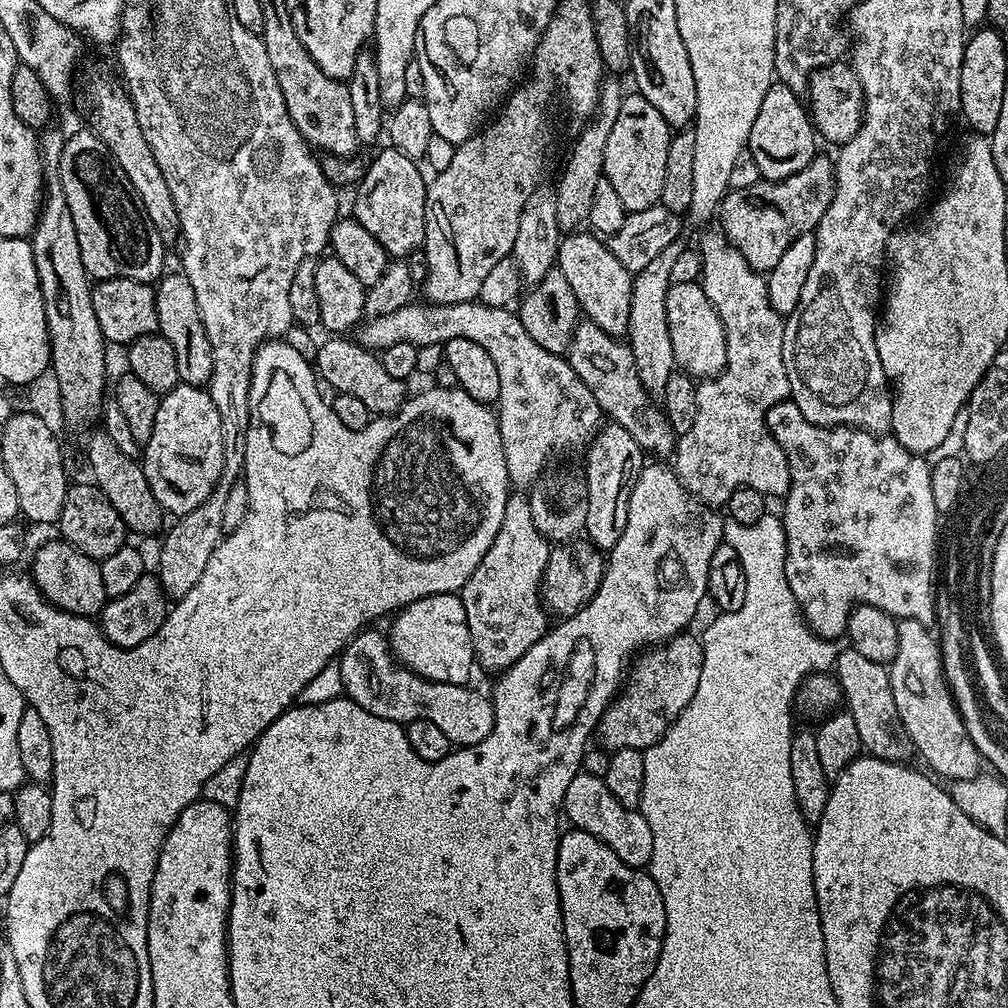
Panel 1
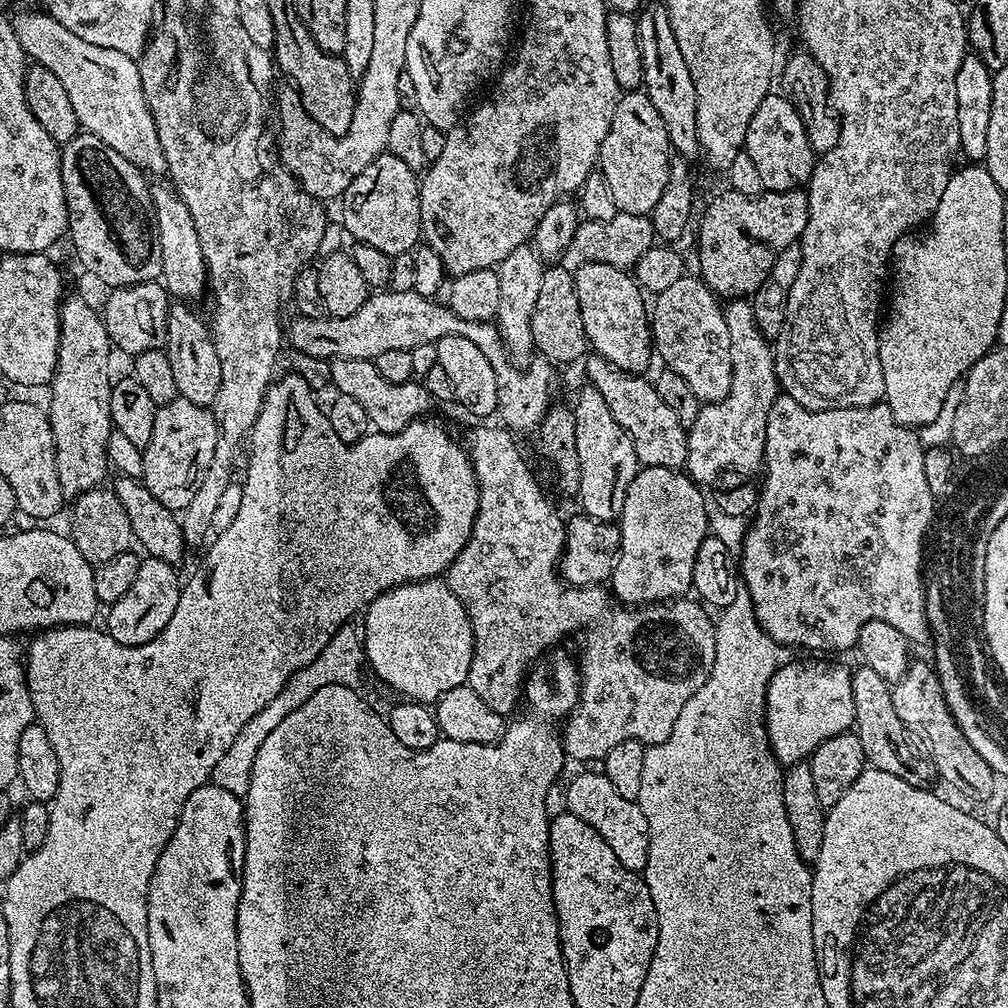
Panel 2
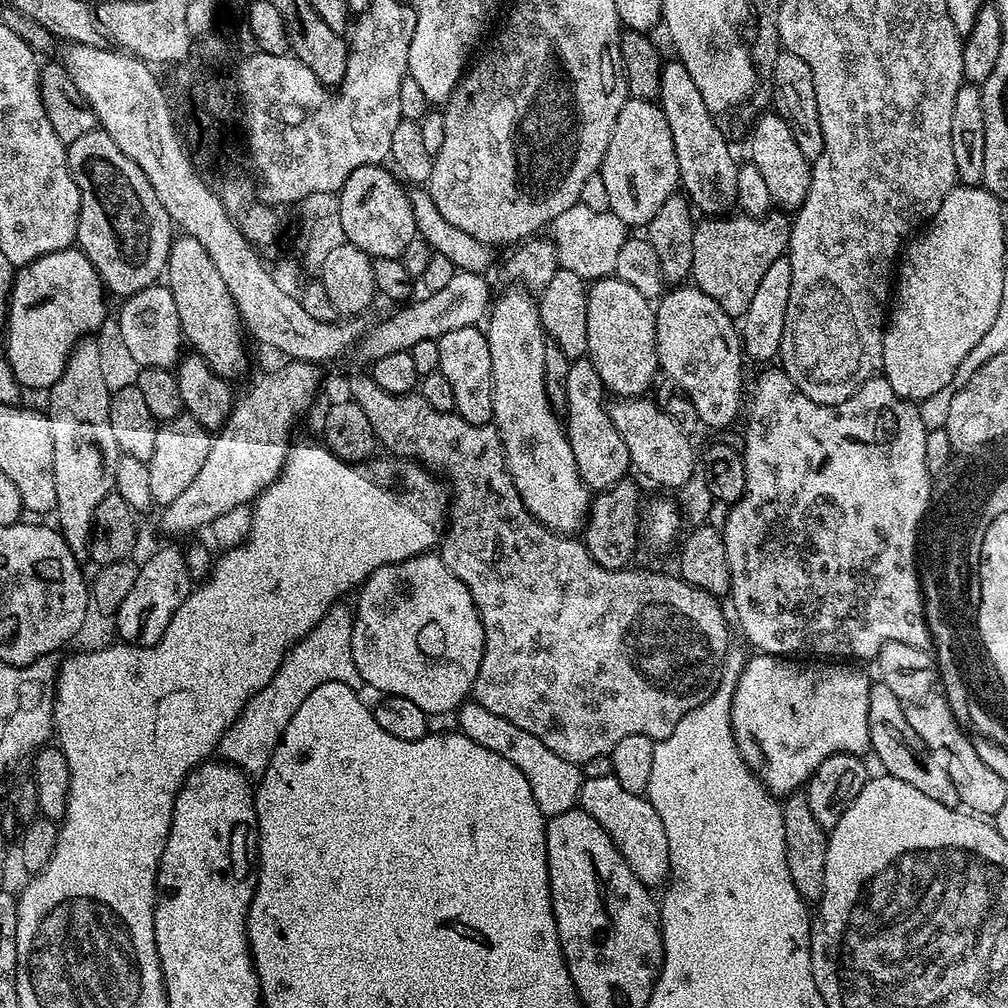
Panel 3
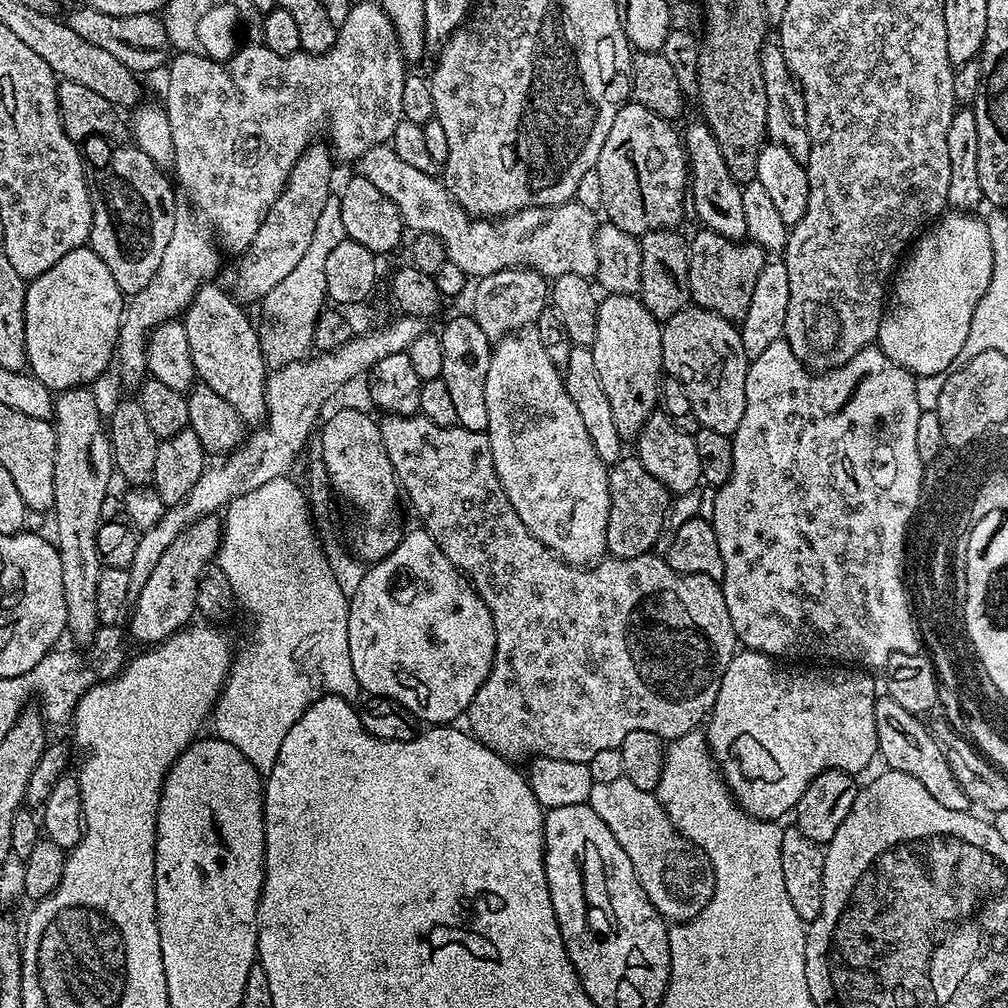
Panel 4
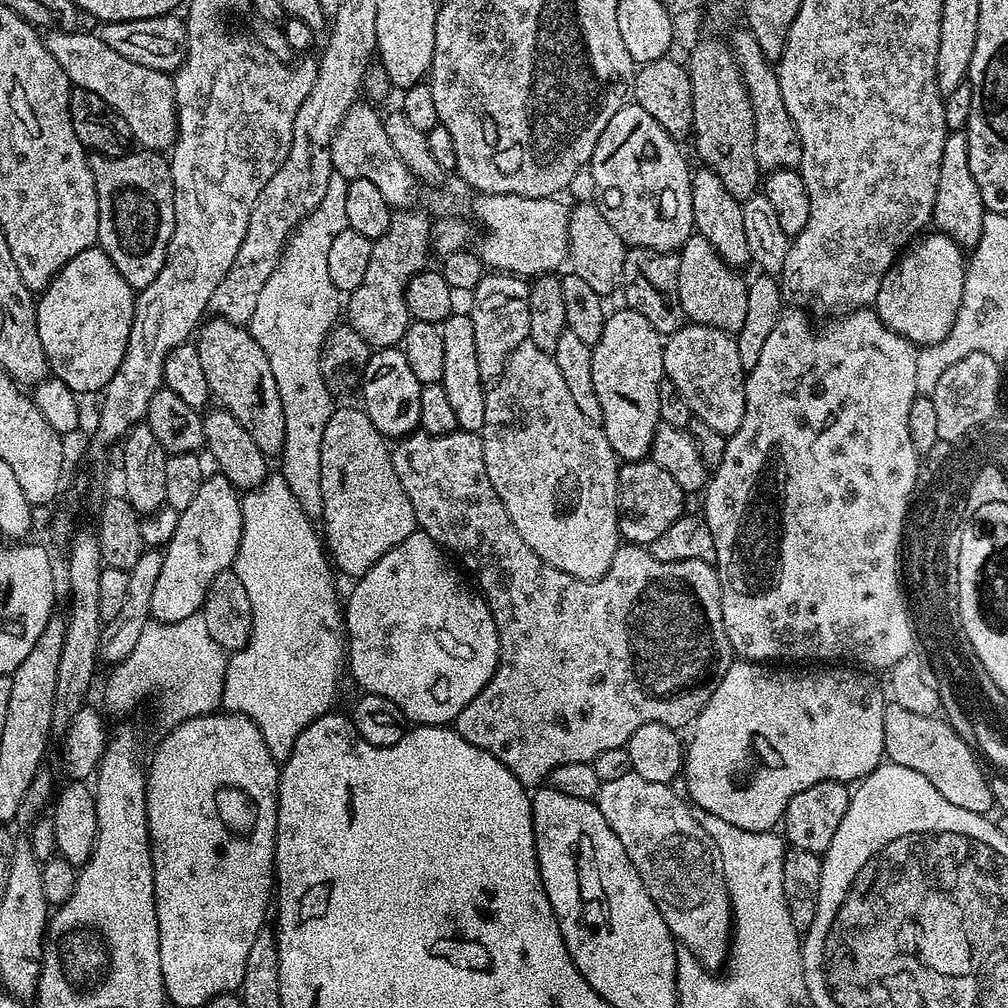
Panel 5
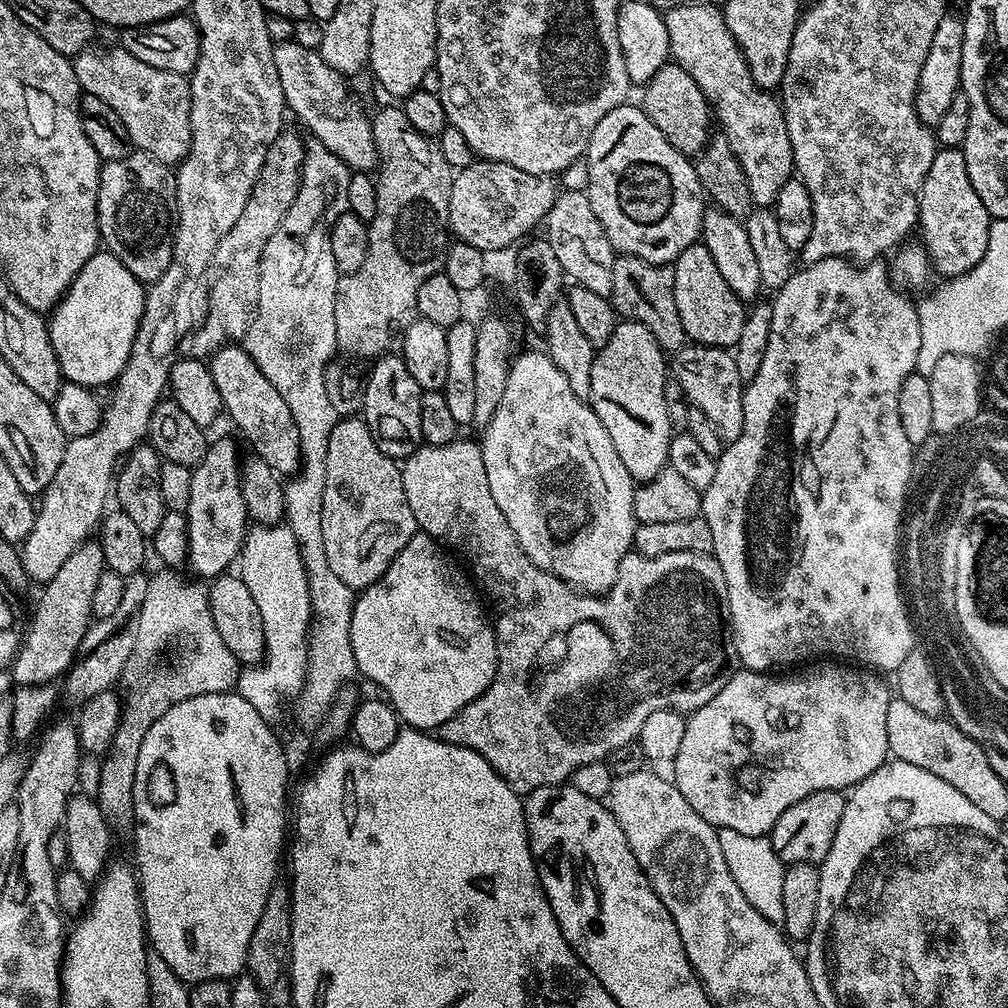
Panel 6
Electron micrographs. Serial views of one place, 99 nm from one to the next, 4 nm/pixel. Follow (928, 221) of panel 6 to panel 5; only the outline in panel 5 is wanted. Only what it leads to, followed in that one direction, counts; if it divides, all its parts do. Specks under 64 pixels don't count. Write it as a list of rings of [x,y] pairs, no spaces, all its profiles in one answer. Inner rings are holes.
[[[967,131],[949,132],[946,146],[942,146],[942,166],[938,172],[938,194],[934,198],[932,224],[965,250],[975,249],[982,234],[982,218],[986,209],[982,194],[978,194],[978,182],[970,174],[970,150]]]

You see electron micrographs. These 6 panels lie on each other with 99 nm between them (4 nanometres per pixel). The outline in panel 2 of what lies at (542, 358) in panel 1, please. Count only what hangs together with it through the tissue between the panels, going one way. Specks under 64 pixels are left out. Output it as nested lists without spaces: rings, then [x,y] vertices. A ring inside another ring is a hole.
[[[380,290],[375,294],[369,295],[368,301],[362,306],[362,310],[358,310],[358,314],[350,314],[346,318],[338,318],[327,314],[322,318],[306,318],[305,316],[297,315],[295,317],[296,321],[290,326],[287,325],[286,340],[287,343],[292,343],[302,355],[313,356],[316,360],[331,362],[342,358],[362,358],[363,360],[375,362],[378,354],[386,351],[406,350],[411,352],[413,348],[423,344],[436,345],[439,340],[446,338],[450,334],[458,334],[462,338],[470,338],[470,342],[474,342],[474,346],[478,346],[478,350],[482,350],[482,354],[486,354],[490,366],[494,366],[494,374],[500,379],[498,416],[504,419],[501,420],[503,427],[516,434],[528,432],[531,428],[532,431],[539,429],[540,424],[544,421],[544,415],[554,403],[552,387],[555,386],[556,380],[552,377],[553,365],[548,362],[539,362],[540,364],[529,363],[527,365],[529,368],[523,372],[520,369],[523,367],[508,355],[508,347],[504,345],[502,334],[493,321],[466,322],[466,318],[458,318],[458,314],[454,314],[454,310],[449,308],[447,303],[440,301],[439,304],[438,301],[439,299],[429,298],[414,291],[393,292],[391,290]]]

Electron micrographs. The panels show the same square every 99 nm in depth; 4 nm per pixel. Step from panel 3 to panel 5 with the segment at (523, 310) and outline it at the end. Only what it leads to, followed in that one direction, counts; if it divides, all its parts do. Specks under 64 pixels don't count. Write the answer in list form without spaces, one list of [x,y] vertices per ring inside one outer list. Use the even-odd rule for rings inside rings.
[[[530,342],[521,344],[510,354],[502,374],[485,391],[484,397],[486,398],[486,422],[484,423],[482,439],[486,474],[490,474],[490,486],[494,486],[498,498],[502,498],[502,506],[506,506],[506,514],[510,514],[510,522],[514,522],[514,530],[518,530],[518,534],[522,534],[522,542],[526,542],[526,546],[530,546],[530,550],[534,550],[534,554],[538,554],[538,558],[542,558],[550,566],[554,566],[579,580],[602,578],[602,574],[606,574],[606,570],[610,570],[616,549],[622,543],[620,527],[618,526],[620,508],[616,504],[618,502],[618,470],[620,464],[616,451],[604,437],[603,427],[590,418],[586,418],[586,414],[582,414],[582,410],[578,410],[578,406],[574,403],[574,398],[566,386],[566,381],[562,379],[562,373],[558,371],[558,366],[553,362],[551,355],[538,350],[538,346],[534,346]]]

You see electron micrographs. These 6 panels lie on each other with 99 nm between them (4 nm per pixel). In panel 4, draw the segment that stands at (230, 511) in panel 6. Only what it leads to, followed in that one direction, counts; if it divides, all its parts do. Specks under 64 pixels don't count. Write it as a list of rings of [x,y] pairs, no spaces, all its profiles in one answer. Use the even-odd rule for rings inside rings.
[[[219,515],[204,516],[195,520],[190,527],[162,553],[158,566],[150,578],[146,578],[146,586],[134,598],[130,615],[126,620],[126,628],[136,640],[141,640],[144,646],[155,646],[173,636],[189,623],[188,620],[197,611],[196,599],[198,586],[204,572],[217,559],[221,542],[222,520]]]

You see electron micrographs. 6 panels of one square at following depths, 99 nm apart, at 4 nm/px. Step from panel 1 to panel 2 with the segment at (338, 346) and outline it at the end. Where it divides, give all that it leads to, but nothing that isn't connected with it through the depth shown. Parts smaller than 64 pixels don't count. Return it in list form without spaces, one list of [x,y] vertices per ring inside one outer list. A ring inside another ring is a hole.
[[[342,358],[331,361],[332,384],[339,395],[346,398],[358,398],[362,410],[366,410],[369,425],[377,432],[401,432],[410,427],[416,420],[427,417],[434,407],[430,393],[424,389],[423,383],[415,379],[404,384],[386,382],[382,374],[378,374],[378,366],[371,360],[362,358]]]

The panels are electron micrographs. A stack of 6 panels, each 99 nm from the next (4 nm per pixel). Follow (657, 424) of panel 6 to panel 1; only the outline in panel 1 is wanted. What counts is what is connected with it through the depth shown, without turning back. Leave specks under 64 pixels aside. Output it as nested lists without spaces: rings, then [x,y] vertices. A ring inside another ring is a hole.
[[[577,230],[565,235],[556,255],[556,267],[566,274],[566,282],[570,282],[574,298],[578,298],[581,313],[592,320],[594,326],[602,326],[602,330],[611,336],[623,337],[627,333],[633,273],[628,272],[618,258],[614,258],[607,243],[599,235],[588,230]]]

